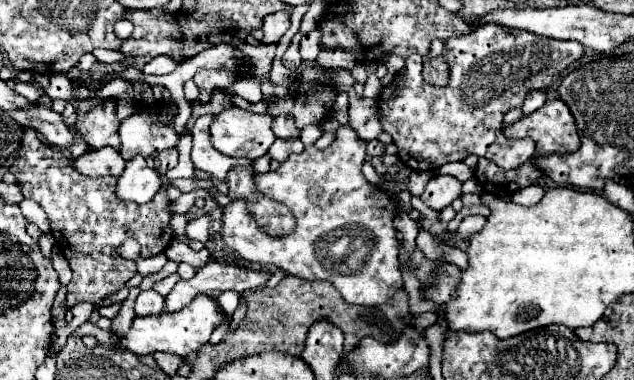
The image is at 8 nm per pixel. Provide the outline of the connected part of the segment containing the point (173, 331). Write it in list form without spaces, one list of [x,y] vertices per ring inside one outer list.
[[[199,294],[193,298],[191,304],[187,304],[179,312],[165,312],[159,316],[135,318],[131,330],[127,334],[119,334],[119,346],[127,346],[127,350],[135,354],[151,354],[155,350],[161,350],[161,352],[171,352],[175,356],[185,358],[189,354],[199,352],[199,348],[209,342],[211,332],[225,320],[229,320],[229,316],[223,312],[217,300],[211,296]]]

